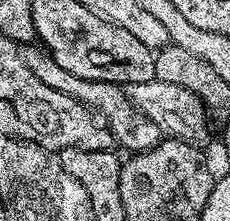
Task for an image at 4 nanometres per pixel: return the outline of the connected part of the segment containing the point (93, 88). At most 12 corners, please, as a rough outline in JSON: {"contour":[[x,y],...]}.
{"contour":[[36,46],[34,78],[99,113],[125,153],[160,144],[160,128],[121,85],[78,78]]}

